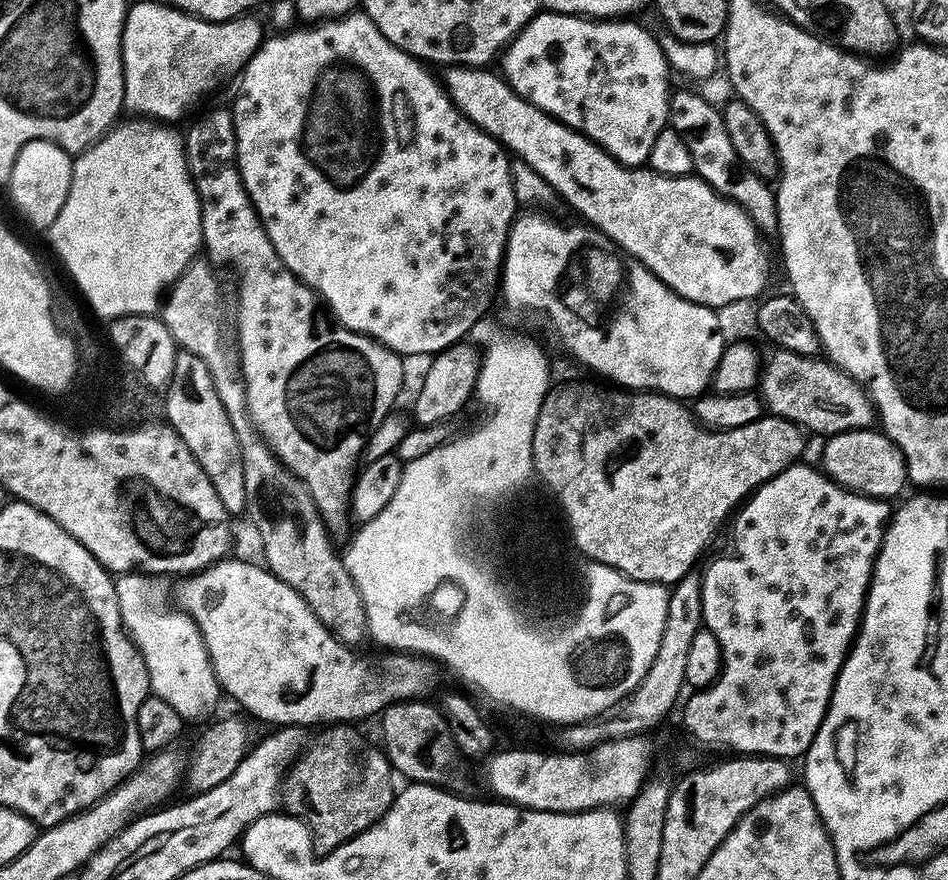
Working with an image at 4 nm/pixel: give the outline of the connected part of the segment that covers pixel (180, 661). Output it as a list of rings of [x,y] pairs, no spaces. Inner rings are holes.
[[[142,574],[123,575],[116,583],[116,593],[119,594],[119,610],[122,614],[125,631],[130,639],[136,644],[136,648],[143,654],[143,660],[147,664],[147,670],[151,678],[153,695],[169,702],[174,710],[183,717],[186,722],[198,720],[210,715],[218,706],[222,689],[217,682],[216,671],[213,670],[212,659],[209,658],[209,651],[206,650],[205,640],[198,630],[197,624],[192,617],[179,610],[173,610],[164,606],[164,601],[170,596],[164,592],[161,581]]]

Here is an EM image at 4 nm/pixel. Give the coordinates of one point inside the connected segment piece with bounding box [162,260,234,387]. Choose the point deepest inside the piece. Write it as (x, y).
(197, 304)

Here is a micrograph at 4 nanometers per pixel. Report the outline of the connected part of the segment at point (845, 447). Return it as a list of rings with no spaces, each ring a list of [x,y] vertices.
[[[861,430],[858,432],[844,432],[840,436],[833,436],[827,441],[824,448],[824,464],[822,470],[835,484],[840,484],[852,492],[860,495],[874,497],[878,500],[894,500],[904,488],[909,487],[908,463],[902,450],[880,430]]]

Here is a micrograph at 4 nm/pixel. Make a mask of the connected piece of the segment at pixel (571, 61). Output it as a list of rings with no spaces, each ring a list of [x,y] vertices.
[[[541,11],[503,53],[502,75],[523,100],[529,100],[549,116],[560,112],[560,108],[584,108],[588,116],[580,116],[580,120],[576,120],[576,124],[580,124],[580,132],[597,141],[624,167],[642,168],[651,161],[654,142],[669,127],[674,92],[668,81],[670,65],[661,41],[652,37],[642,25],[628,23],[632,22],[605,22]]]

